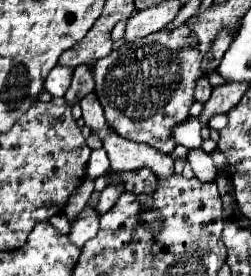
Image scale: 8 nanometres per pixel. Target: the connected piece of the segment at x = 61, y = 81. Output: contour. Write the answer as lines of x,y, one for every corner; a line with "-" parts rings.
56,65
56,67
48,73
48,77
46,77
46,81
44,81
44,89
46,89
52,97
64,97
64,93
66,93
68,87
70,87
72,73
74,73
72,67
60,67
60,65

